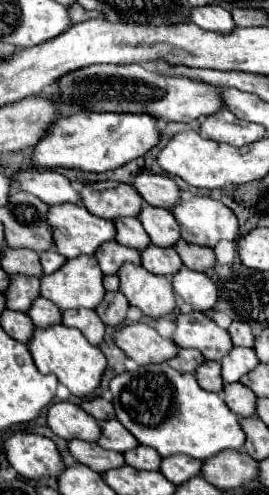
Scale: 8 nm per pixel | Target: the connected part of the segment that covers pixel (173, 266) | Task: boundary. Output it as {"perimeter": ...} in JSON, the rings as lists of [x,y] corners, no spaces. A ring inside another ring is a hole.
{"perimeter":[[[147,245],[141,249],[141,265],[147,271],[153,271],[157,275],[171,277],[177,273],[177,269],[183,265],[181,257],[177,257],[177,251],[173,247],[157,247],[157,245]]]}

